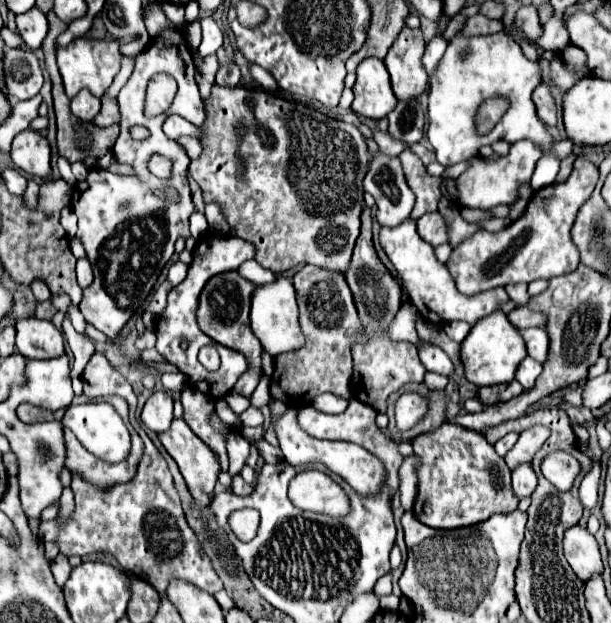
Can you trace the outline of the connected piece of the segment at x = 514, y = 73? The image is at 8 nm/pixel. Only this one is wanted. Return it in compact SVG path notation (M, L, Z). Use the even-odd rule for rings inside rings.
M497 32L489 36L471 36L471 38L455 34L447 46L445 56L437 66L437 72L429 78L427 138L435 150L437 162L443 164L445 168L453 166L457 162L475 156L483 144L493 144L497 140L515 144L527 138L549 150L553 146L551 134L537 118L535 104L531 100L531 94L539 84L541 84L539 62L529 60L521 52L521 46L509 34ZM465 50L469 50L469 54L463 58ZM491 96L505 96L509 98L511 106L487 136L479 136L475 130L475 112L481 106L481 102Z

